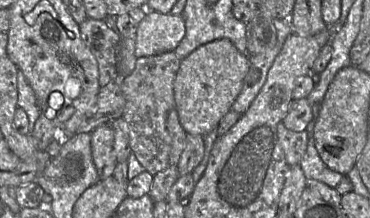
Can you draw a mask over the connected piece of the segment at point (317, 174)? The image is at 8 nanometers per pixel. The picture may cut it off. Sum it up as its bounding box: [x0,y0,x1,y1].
[300,104,344,188]

